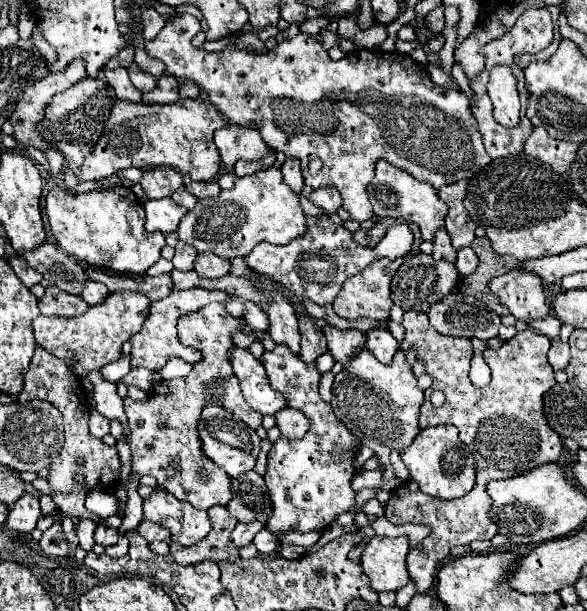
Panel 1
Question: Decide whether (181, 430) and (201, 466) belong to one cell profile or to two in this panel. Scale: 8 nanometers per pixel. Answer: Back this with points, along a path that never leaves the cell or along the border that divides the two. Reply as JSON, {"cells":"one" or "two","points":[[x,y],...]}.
{"cells":"one","points":[[192,439]]}

